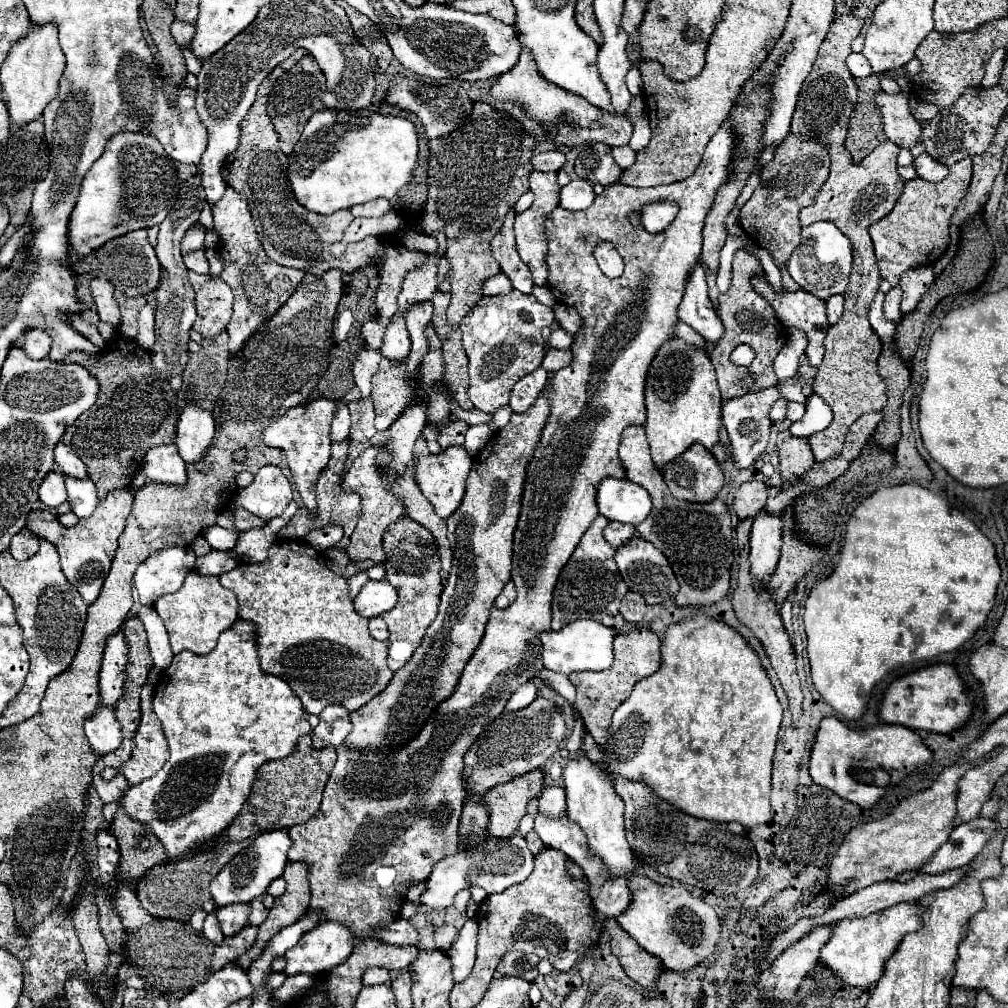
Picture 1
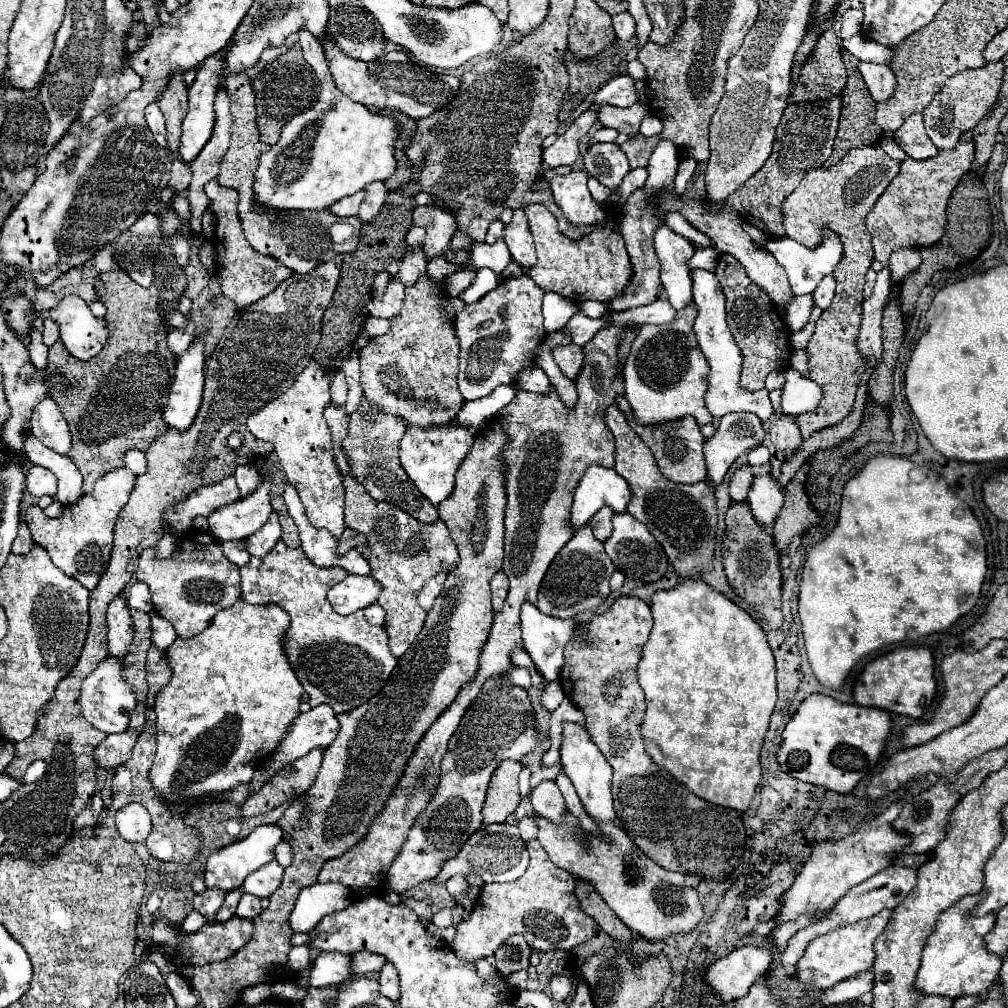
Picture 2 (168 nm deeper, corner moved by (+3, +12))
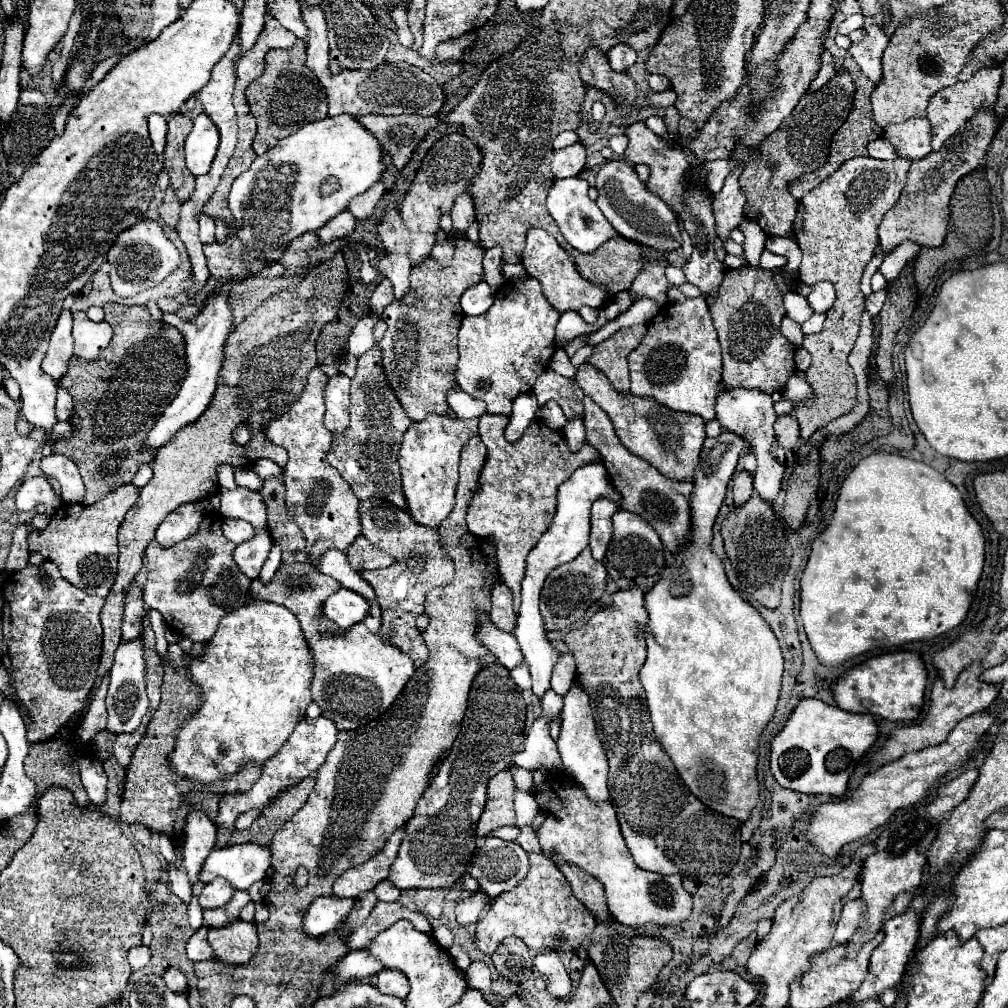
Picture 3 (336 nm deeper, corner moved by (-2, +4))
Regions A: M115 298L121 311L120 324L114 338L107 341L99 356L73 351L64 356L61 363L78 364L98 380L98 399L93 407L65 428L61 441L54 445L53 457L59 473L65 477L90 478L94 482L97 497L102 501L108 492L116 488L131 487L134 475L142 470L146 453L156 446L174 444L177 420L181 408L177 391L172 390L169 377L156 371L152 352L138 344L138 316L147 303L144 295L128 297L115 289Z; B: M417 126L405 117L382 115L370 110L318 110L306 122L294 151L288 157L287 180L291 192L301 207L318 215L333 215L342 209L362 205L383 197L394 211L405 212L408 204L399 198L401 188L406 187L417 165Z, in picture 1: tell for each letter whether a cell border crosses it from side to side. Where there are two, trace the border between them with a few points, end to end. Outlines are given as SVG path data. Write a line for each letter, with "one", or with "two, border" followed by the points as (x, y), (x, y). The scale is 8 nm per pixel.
A: two, border (60, 441), (63, 441), (85, 465), (87, 476)
B: one

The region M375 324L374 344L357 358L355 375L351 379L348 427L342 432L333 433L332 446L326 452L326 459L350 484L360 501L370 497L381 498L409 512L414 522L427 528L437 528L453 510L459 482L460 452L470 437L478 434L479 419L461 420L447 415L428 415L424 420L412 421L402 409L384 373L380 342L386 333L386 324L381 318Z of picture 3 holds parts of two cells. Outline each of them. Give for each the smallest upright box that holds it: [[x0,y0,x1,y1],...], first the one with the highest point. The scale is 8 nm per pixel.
[[326,318,412,512],[397,415,479,528]]

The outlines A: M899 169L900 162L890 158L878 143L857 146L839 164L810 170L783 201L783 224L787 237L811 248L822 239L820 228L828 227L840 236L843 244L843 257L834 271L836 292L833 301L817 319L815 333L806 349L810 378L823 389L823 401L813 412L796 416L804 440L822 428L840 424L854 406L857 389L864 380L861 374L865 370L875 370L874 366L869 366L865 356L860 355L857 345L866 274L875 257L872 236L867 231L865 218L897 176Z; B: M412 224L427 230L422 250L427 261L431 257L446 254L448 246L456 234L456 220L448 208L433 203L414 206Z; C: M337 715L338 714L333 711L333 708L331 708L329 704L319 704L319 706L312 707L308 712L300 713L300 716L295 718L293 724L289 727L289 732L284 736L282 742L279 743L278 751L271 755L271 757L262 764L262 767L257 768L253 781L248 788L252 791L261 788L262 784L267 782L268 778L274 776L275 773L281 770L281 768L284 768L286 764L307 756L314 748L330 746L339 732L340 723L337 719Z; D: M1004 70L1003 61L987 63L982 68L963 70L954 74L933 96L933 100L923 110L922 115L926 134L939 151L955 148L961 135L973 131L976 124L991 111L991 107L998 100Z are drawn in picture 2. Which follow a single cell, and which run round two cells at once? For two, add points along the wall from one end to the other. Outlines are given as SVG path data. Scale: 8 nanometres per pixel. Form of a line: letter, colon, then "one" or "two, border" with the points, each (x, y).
A: one
B: one
C: one
D: one

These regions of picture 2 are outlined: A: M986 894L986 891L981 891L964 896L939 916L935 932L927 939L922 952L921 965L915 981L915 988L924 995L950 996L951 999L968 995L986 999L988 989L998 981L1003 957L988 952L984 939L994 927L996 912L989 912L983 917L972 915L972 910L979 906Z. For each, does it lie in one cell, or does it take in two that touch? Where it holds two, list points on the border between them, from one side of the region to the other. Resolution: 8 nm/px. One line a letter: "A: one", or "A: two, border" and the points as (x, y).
A: one

